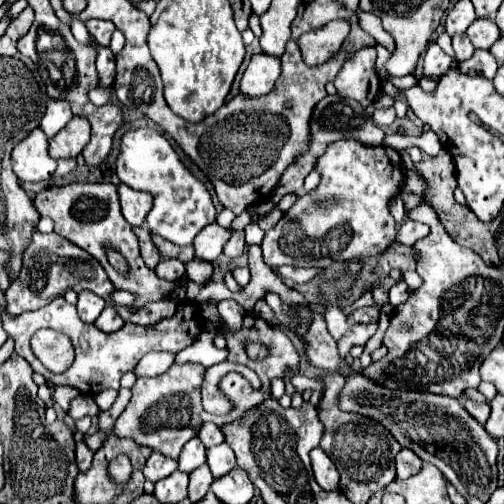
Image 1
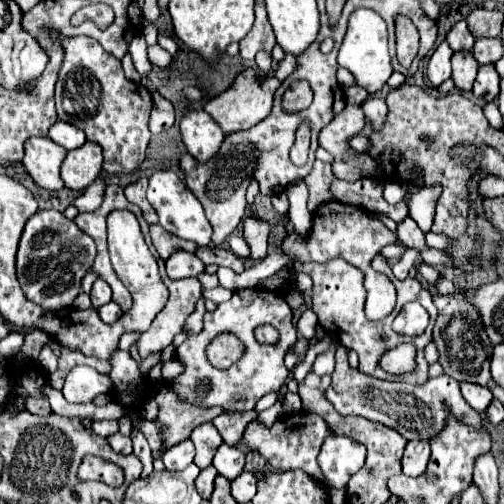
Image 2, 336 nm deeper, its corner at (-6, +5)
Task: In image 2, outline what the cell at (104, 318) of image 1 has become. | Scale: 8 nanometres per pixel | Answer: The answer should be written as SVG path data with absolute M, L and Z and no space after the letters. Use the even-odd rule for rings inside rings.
M108 302L106 306L98 308L98 314L100 314L102 322L112 324L112 322L116 322L116 320L122 316L122 310L120 310L120 306L118 306L116 302Z

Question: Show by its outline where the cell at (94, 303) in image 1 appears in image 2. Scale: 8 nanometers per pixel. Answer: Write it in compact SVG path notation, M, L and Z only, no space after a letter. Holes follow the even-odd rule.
M98 278L98 280L94 282L94 286L92 286L90 298L92 298L92 306L94 306L94 308L100 308L100 306L108 304L108 302L112 300L112 290L110 290L108 282L102 280L102 278Z

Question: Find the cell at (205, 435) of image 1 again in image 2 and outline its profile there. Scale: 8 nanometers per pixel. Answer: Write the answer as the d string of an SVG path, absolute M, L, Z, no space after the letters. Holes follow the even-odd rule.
M251 410L250 412L243 413L228 413L224 412L220 416L216 416L212 420L212 424L218 428L220 436L224 438L224 442L228 444L238 444L240 438L242 438L242 430L246 428L246 424L255 420L258 416L258 412Z

